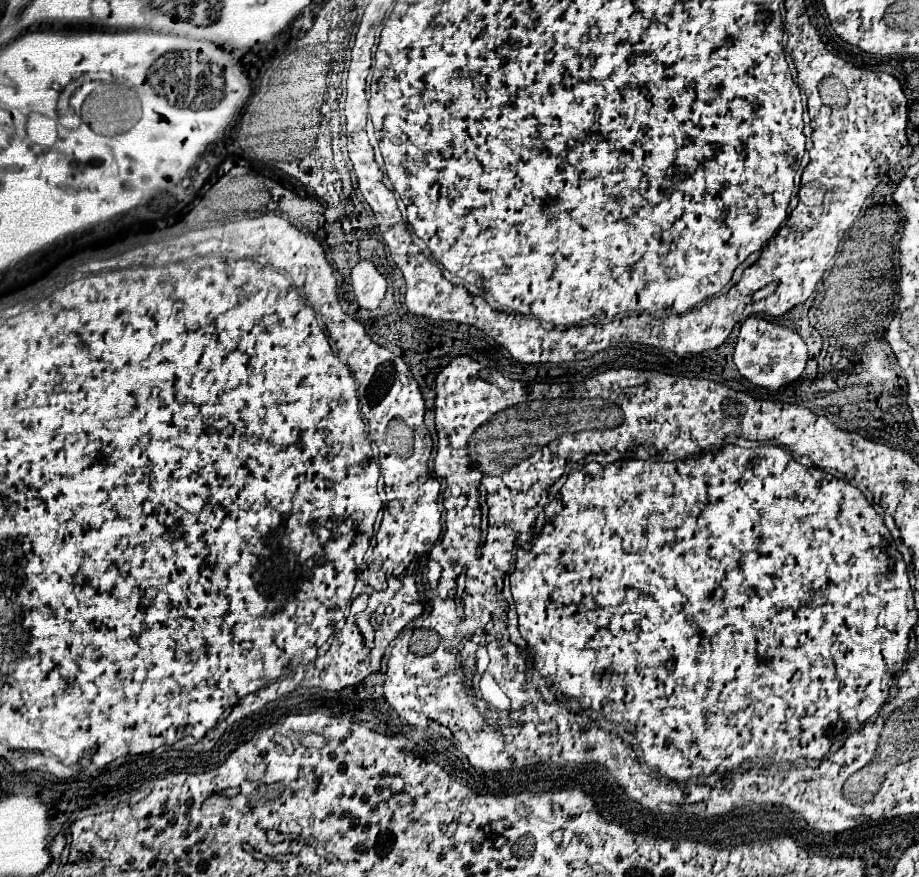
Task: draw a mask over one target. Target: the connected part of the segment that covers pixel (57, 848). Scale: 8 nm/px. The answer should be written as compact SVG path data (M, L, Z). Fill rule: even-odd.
M58 832L58 834L54 836L54 840L50 842L50 856L52 856L52 860L58 860L58 858L60 858L60 854L62 854L62 850L64 850L64 846L66 846L64 834L62 834L62 832Z

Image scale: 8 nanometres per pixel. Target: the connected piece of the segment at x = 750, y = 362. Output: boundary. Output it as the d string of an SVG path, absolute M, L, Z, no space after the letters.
M752 316L744 320L744 324L740 326L734 350L734 364L750 384L766 390L778 390L780 386L794 382L804 372L806 360L808 360L806 344L794 330L772 324L760 316Z

